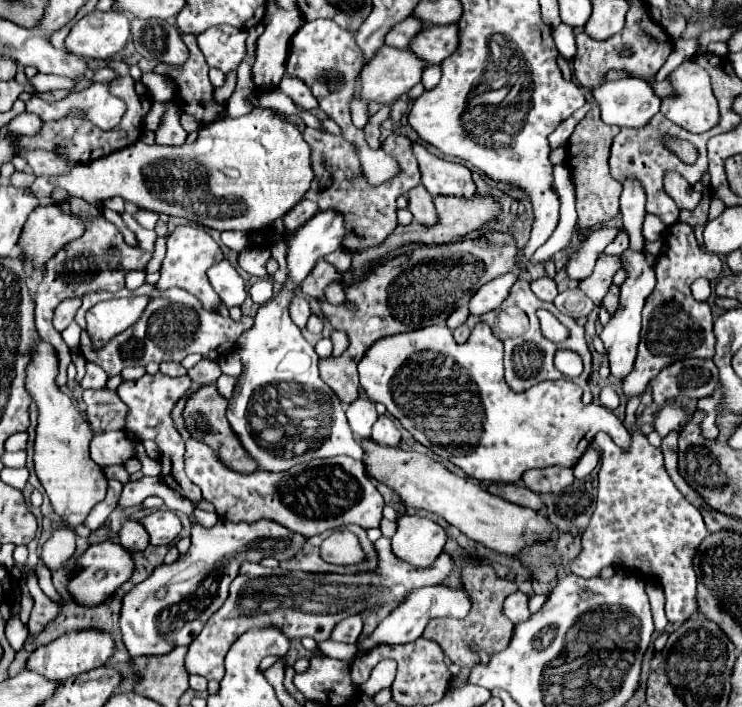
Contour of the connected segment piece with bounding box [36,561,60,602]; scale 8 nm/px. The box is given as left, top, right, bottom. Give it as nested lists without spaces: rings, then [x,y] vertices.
[[[40,561],[36,566],[36,574],[38,576],[38,583],[42,591],[53,601],[60,601],[59,595],[56,592],[51,578],[51,572]]]

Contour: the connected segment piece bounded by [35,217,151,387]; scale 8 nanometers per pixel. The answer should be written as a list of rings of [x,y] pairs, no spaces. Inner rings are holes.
[[[81,217],[81,219],[85,225],[85,233],[79,239],[67,243],[67,247],[61,247],[47,261],[47,267],[43,271],[43,279],[37,285],[37,293],[35,293],[35,303],[37,303],[35,305],[35,327],[39,331],[39,337],[50,343],[57,351],[59,375],[55,377],[55,383],[59,387],[63,387],[67,383],[65,375],[67,375],[67,365],[71,363],[71,351],[69,351],[61,333],[53,326],[55,307],[67,297],[83,297],[89,291],[103,291],[103,287],[111,287],[111,283],[125,283],[125,275],[129,271],[143,269],[147,265],[147,261],[151,259],[151,255],[147,255],[145,251],[139,251],[137,247],[125,245],[121,231],[105,217]],[[111,243],[115,243],[115,247],[119,247],[123,251],[123,267],[119,267],[119,271],[103,271],[103,251],[107,251],[107,247],[111,247]]]

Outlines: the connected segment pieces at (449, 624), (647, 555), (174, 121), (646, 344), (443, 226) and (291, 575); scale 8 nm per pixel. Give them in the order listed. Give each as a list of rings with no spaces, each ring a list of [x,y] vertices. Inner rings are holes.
[[[467,553],[467,555],[473,557],[473,561],[469,561],[463,569],[463,583],[465,583],[463,587],[471,593],[471,599],[473,599],[471,613],[465,619],[451,619],[451,617],[431,619],[423,631],[423,637],[435,639],[443,647],[445,655],[459,667],[473,667],[481,659],[481,655],[471,651],[471,647],[469,647],[473,643],[473,637],[485,637],[487,655],[499,653],[509,645],[511,635],[513,635],[513,623],[509,623],[509,619],[503,615],[503,601],[509,593],[513,593],[517,589],[517,585],[513,581],[499,579],[495,575],[495,571],[489,565],[481,563],[475,555],[471,555],[471,553]]]
[[[599,431],[595,435],[595,443],[601,447],[601,469],[599,469],[599,495],[597,509],[591,517],[589,527],[581,537],[581,553],[571,563],[571,573],[579,577],[597,577],[605,567],[625,569],[641,577],[643,581],[659,583],[665,593],[665,615],[669,623],[685,623],[693,613],[699,611],[697,605],[697,575],[693,569],[695,547],[707,537],[707,529],[701,517],[701,511],[693,507],[681,491],[673,485],[671,477],[663,467],[661,449],[651,445],[647,437],[639,431],[631,435],[631,451],[619,451],[613,439]]]
[[[165,101],[163,105],[165,105],[165,113],[155,131],[155,143],[157,145],[183,145],[187,137],[185,129],[179,123],[179,117],[183,111],[179,111],[179,105],[175,101]]]
[[[675,223],[665,231],[667,251],[657,257],[655,273],[657,285],[655,291],[647,297],[643,313],[641,343],[635,359],[635,367],[627,379],[623,379],[625,397],[641,395],[649,381],[667,365],[691,357],[711,359],[715,355],[715,333],[713,333],[713,315],[707,303],[695,301],[691,295],[691,283],[699,277],[715,281],[721,277],[723,261],[715,253],[705,251],[689,225]]]
[[[475,195],[475,199],[461,199],[461,197],[435,197],[435,207],[437,207],[437,213],[439,213],[439,223],[433,225],[433,227],[423,227],[421,223],[411,223],[407,227],[403,225],[397,225],[397,229],[385,239],[383,245],[375,247],[375,249],[367,249],[367,251],[357,251],[357,253],[351,253],[353,255],[353,271],[357,275],[363,273],[363,269],[377,257],[385,255],[387,251],[391,249],[397,249],[401,245],[409,245],[409,243],[449,243],[453,239],[459,239],[461,235],[469,235],[471,231],[483,227],[491,217],[495,217],[499,213],[499,203],[493,199],[493,197],[479,197]]]
[[[381,537],[375,543],[379,551],[379,571],[377,573],[359,573],[359,575],[335,575],[335,573],[303,573],[303,571],[283,571],[267,569],[259,563],[243,563],[237,579],[231,583],[229,597],[225,605],[211,615],[203,631],[193,639],[185,657],[185,669],[189,675],[201,675],[205,679],[221,681],[225,675],[225,655],[229,647],[237,641],[241,633],[249,627],[259,625],[277,625],[283,633],[293,637],[311,637],[315,641],[331,639],[333,627],[355,613],[361,613],[371,607],[397,605],[407,591],[425,585],[437,585],[449,577],[453,571],[453,559],[447,553],[441,553],[431,567],[417,569],[409,563],[403,563],[391,551],[391,541]]]

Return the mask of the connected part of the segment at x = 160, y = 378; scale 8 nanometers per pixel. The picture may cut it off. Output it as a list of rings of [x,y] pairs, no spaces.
[[[157,373],[157,375],[143,375],[141,379],[137,381],[127,381],[127,383],[121,383],[117,393],[119,397],[123,399],[123,403],[129,407],[127,411],[127,431],[137,435],[137,437],[147,437],[147,439],[153,439],[161,451],[161,459],[159,463],[161,465],[167,465],[169,467],[169,473],[165,475],[167,483],[169,481],[177,481],[179,483],[179,493],[191,501],[199,501],[201,499],[201,491],[195,483],[191,483],[191,479],[187,479],[185,475],[185,443],[181,439],[181,435],[177,433],[173,421],[171,421],[171,409],[175,405],[175,401],[179,397],[183,397],[187,393],[191,385],[191,379],[185,375],[185,377],[167,377],[163,373]]]

